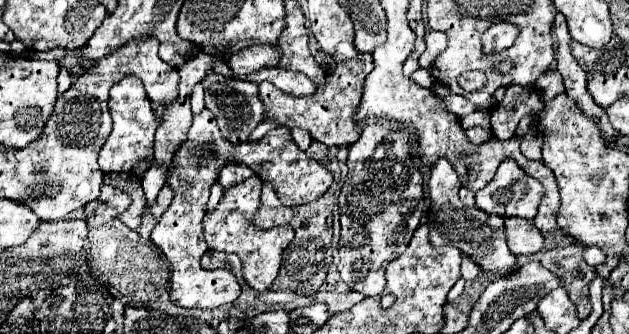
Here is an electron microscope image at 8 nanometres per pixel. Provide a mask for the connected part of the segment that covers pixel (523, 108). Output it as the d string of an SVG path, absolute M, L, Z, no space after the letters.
M509 86L505 98L491 112L491 132L497 138L511 138L519 120L531 112L543 110L543 102L535 88Z

